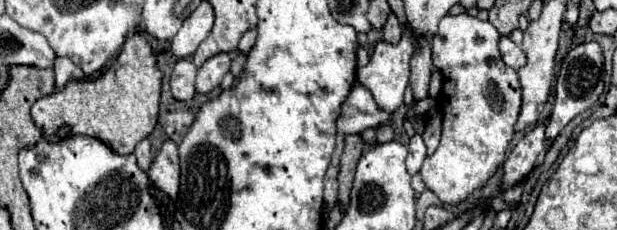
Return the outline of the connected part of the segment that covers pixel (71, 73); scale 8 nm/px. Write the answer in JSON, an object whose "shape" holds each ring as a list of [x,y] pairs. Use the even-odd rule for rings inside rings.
{"shape":[[[56,58],[56,64],[52,66],[54,74],[56,74],[56,86],[64,88],[70,80],[82,80],[84,74],[80,72],[80,68],[76,68],[72,64],[72,60],[68,58]]]}

